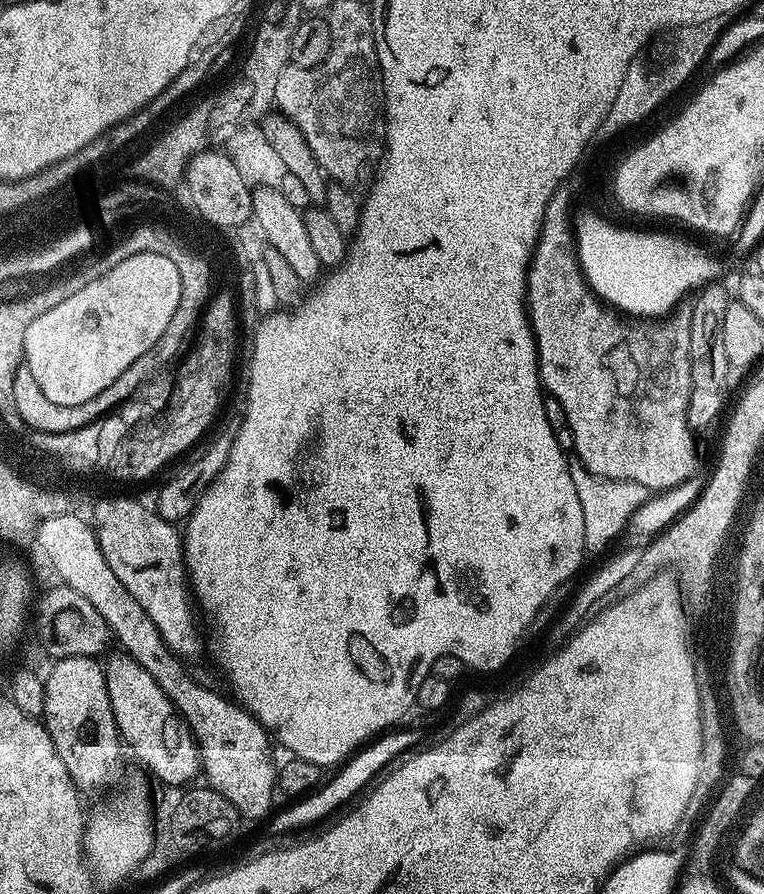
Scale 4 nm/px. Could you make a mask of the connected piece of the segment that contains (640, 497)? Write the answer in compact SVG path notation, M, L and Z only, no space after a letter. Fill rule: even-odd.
M573 459L568 465L570 478L574 481L574 491L578 494L578 503L582 506L582 534L584 535L585 553L604 552L624 530L629 527L632 515L650 499L646 486L638 486L638 482L625 480L607 480L595 476L582 461Z

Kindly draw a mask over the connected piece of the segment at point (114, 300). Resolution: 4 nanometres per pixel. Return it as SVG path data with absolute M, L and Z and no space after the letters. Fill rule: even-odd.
M137 254L35 319L26 330L23 363L28 364L39 389L51 402L61 406L90 402L110 386L110 382L114 382L130 362L142 358L142 354L162 338L174 318L174 310L178 310L179 299L178 266L162 254Z

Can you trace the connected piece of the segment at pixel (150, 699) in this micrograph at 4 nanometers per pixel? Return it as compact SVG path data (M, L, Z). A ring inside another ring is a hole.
M114 652L106 660L106 690L110 694L116 728L120 731L120 739L126 745L131 759L133 756L138 763L149 768L160 779L158 781L161 785L191 785L195 781L192 779L199 777L202 772L200 746L195 736L188 727L182 727L178 709L162 686L158 686L158 682L150 678L150 674L146 674L146 670L142 670L142 666L138 666L138 662L134 662L134 658L127 652Z

